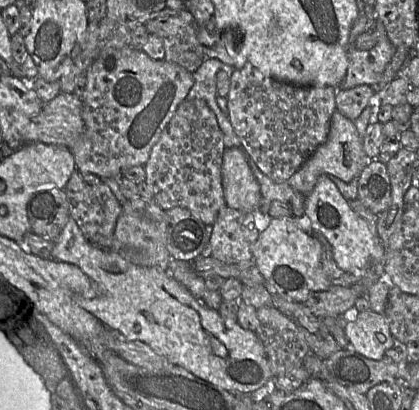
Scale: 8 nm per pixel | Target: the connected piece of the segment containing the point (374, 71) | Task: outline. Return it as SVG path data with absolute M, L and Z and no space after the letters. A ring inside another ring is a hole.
M377 18L377 43L370 50L359 50L348 41L348 69L338 89L350 89L359 85L378 83L391 61L396 47L390 42L383 23Z

